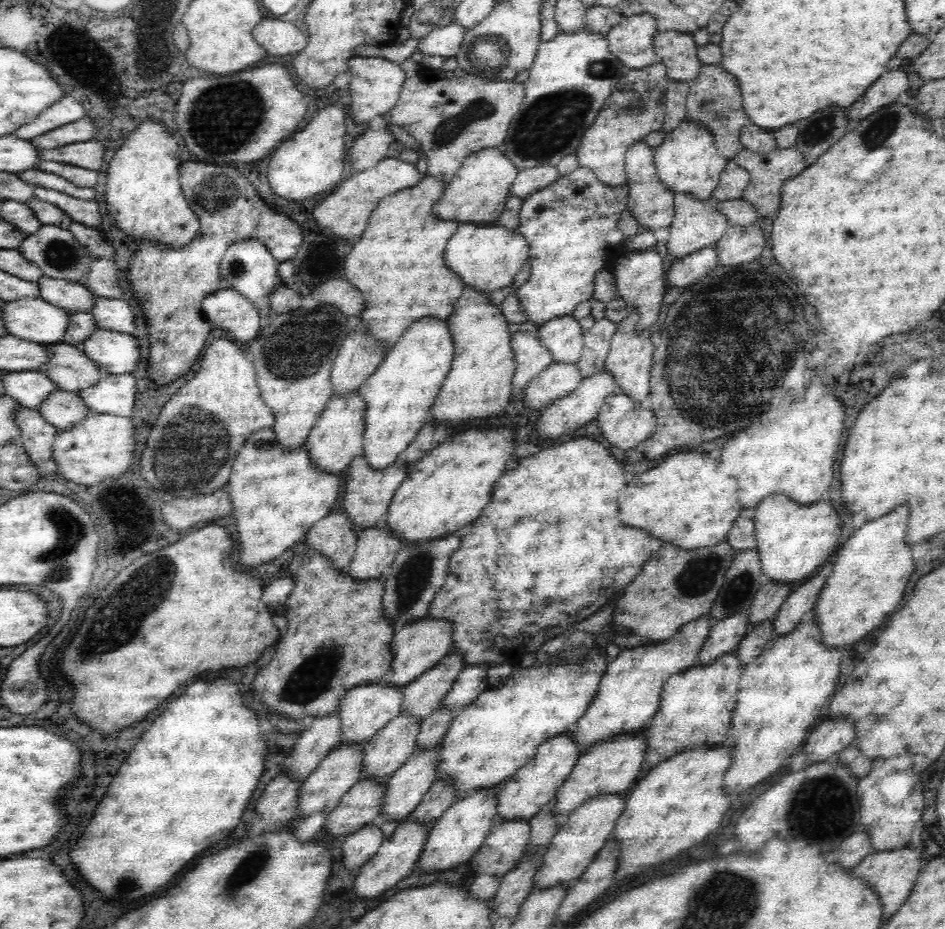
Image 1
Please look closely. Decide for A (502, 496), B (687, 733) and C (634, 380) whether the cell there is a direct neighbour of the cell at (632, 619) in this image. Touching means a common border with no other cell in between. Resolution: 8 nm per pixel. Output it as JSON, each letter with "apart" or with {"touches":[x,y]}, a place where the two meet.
{"A":{"touches":[639,572]},"B":"apart","C":"apart"}

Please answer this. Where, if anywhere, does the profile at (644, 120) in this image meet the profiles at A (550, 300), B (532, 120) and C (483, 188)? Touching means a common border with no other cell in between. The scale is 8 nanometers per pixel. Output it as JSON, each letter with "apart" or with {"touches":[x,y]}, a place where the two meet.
{"A":{"touches":[600,179]},"B":{"touches":[601,109]},"C":"apart"}

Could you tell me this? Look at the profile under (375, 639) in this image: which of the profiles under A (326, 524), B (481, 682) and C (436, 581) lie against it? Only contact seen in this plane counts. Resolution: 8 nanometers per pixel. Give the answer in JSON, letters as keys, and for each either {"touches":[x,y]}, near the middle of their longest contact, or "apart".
{"A":{"touches":[327,558]},"B":"apart","C":{"touches":[382,605]}}

